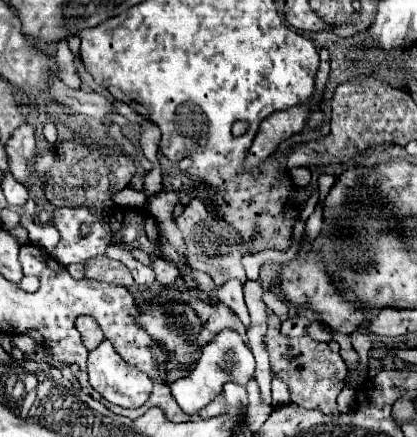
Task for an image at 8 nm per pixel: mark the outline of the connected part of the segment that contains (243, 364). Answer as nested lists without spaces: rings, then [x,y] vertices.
[[[222,329],[214,339],[202,349],[202,357],[198,359],[198,365],[192,369],[190,375],[170,383],[170,391],[176,399],[176,403],[186,411],[188,415],[196,415],[202,407],[206,407],[214,397],[222,393],[222,387],[232,381],[238,385],[246,385],[254,375],[254,355],[250,347],[244,343],[238,331],[234,329]]]

